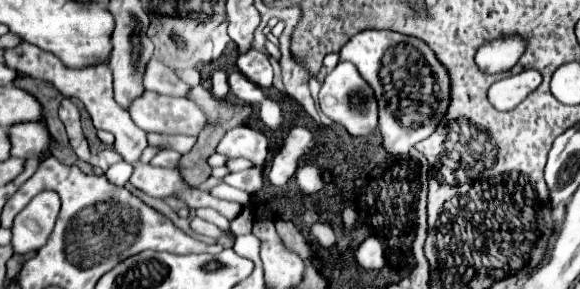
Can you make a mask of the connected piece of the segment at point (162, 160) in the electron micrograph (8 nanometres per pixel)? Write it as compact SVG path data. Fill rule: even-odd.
M164 149L164 151L160 151L160 153L152 159L152 165L156 165L156 167L176 167L178 159L180 159L180 153L178 153L178 151Z

